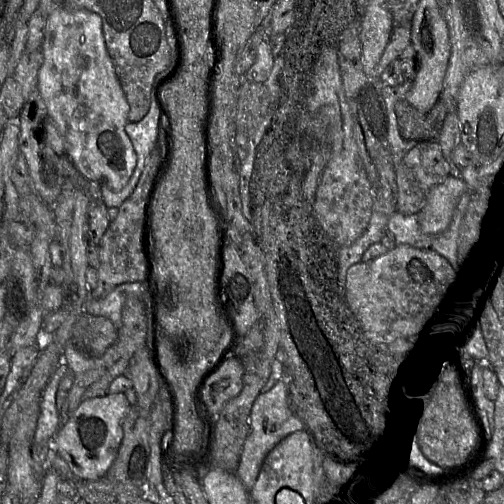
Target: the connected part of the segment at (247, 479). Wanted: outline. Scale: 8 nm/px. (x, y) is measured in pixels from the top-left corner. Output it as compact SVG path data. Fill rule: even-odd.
M278 381L269 391L257 396L250 412L249 425L250 432L235 471L247 491L253 488L268 453L288 435L305 429L303 422L289 408L288 385L284 381Z

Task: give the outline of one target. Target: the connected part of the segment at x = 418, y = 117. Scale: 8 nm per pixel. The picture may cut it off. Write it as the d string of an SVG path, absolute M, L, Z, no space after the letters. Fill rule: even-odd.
M404 99L397 101L395 113L404 138L417 141L438 140L440 128L434 127L427 120L427 114L419 112L408 101Z

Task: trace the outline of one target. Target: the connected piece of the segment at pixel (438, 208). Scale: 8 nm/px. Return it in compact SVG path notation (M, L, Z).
M449 175L442 183L434 186L426 196L422 209L417 213L419 226L428 235L444 232L450 225L460 197L467 191L466 182L459 176Z

